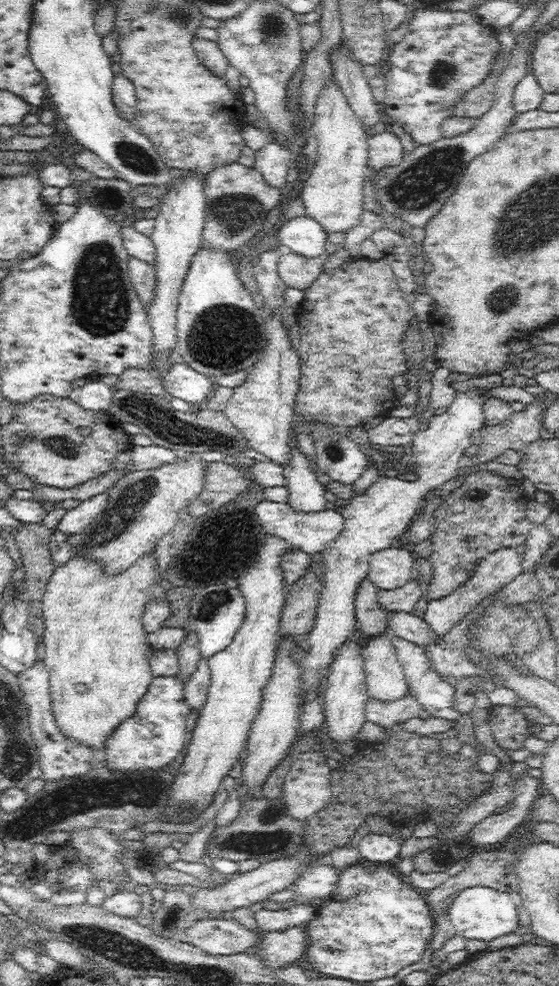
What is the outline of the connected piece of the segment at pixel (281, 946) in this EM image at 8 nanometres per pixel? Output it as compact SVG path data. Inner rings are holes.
M290 926L286 930L267 930L254 951L267 966L276 970L303 961L308 945L306 926Z

